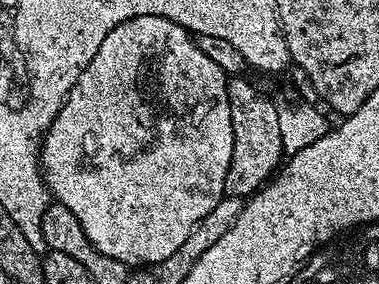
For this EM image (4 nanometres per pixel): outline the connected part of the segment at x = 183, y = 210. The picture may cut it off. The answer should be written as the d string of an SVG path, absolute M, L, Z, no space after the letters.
M137 16L133 20L125 20L101 40L101 48L97 48L97 56L89 60L89 64L81 72L77 84L71 86L63 106L51 122L51 127L43 136L41 147L41 169L43 180L47 183L50 197L56 202L65 204L73 216L85 228L85 236L105 256L113 256L113 260L121 260L129 268L150 266L152 262L165 260L165 256L173 256L181 244L185 244L191 229L225 197L225 176L229 172L229 164L233 160L233 120L231 105L227 95L229 75L209 60L198 48L196 39L184 26L177 25L173 20L161 16Z

